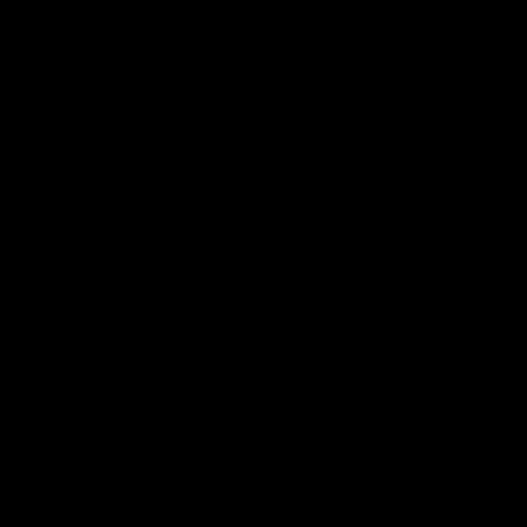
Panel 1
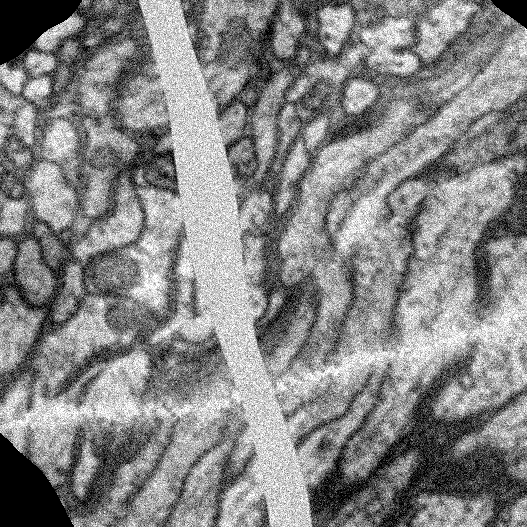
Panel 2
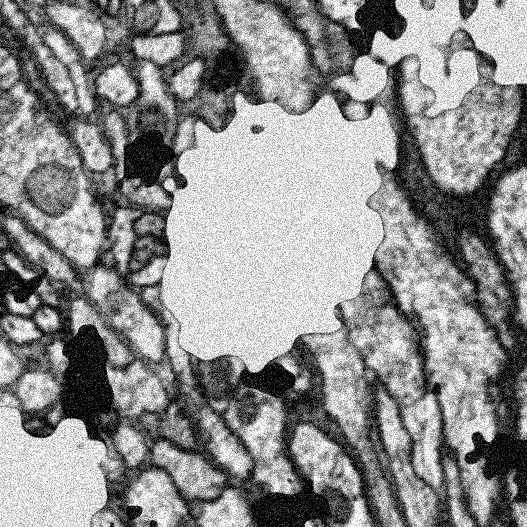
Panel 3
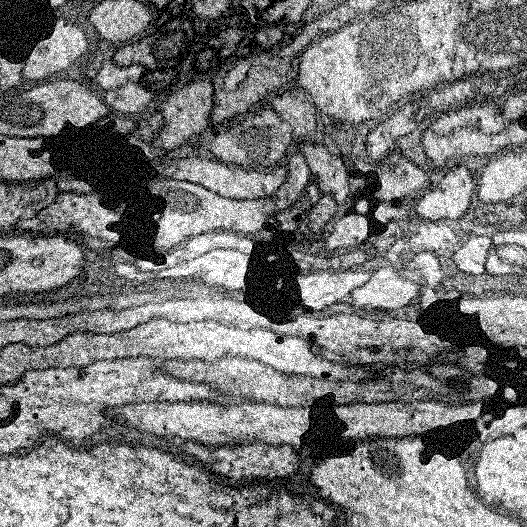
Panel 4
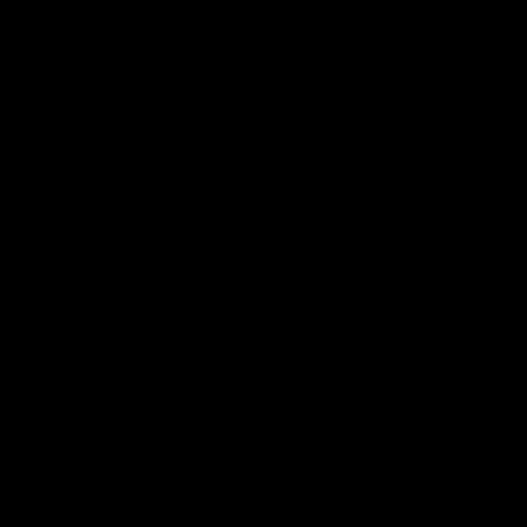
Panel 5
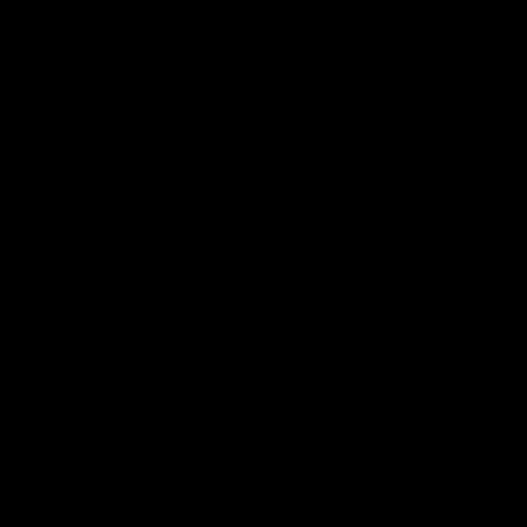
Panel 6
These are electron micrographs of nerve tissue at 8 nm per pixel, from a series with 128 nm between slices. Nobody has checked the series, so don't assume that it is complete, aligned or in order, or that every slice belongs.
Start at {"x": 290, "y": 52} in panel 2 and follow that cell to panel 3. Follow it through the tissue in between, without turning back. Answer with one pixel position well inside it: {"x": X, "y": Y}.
{"x": 95, "y": 154}

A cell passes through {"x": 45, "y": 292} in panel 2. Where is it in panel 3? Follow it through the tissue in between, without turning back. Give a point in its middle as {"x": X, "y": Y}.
{"x": 193, "y": 480}

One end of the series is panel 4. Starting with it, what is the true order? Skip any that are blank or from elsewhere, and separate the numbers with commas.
4, 3, 2

